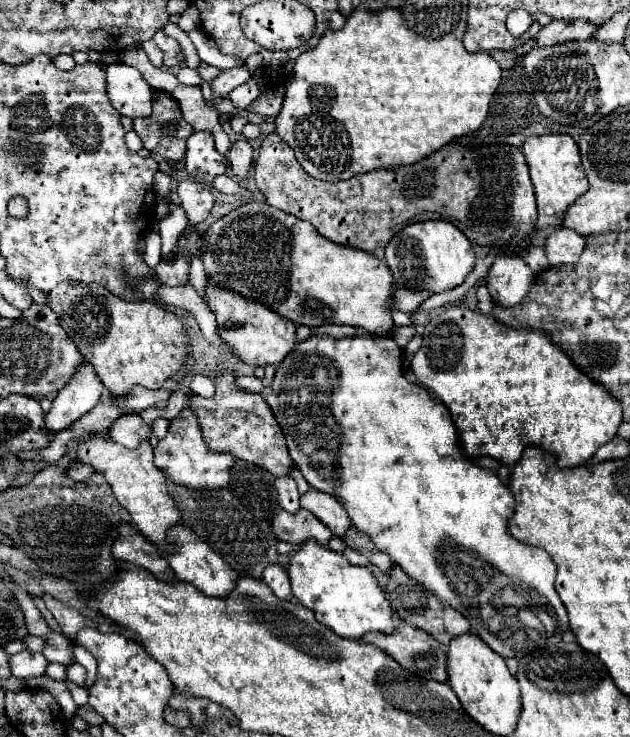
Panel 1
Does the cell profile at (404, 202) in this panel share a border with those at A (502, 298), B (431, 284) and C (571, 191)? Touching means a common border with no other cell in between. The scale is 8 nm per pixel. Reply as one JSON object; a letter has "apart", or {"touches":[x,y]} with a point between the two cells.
{"A":{"touches":[511,252]},"B":{"touches":[431,219]},"C":{"touches":[532,185]}}

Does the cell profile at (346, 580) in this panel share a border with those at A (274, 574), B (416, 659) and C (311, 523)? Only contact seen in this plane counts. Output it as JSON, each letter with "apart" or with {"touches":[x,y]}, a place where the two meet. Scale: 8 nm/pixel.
{"A":{"touches":[289,580]},"B":{"touches":[379,631]},"C":{"touches":[315,540]}}

